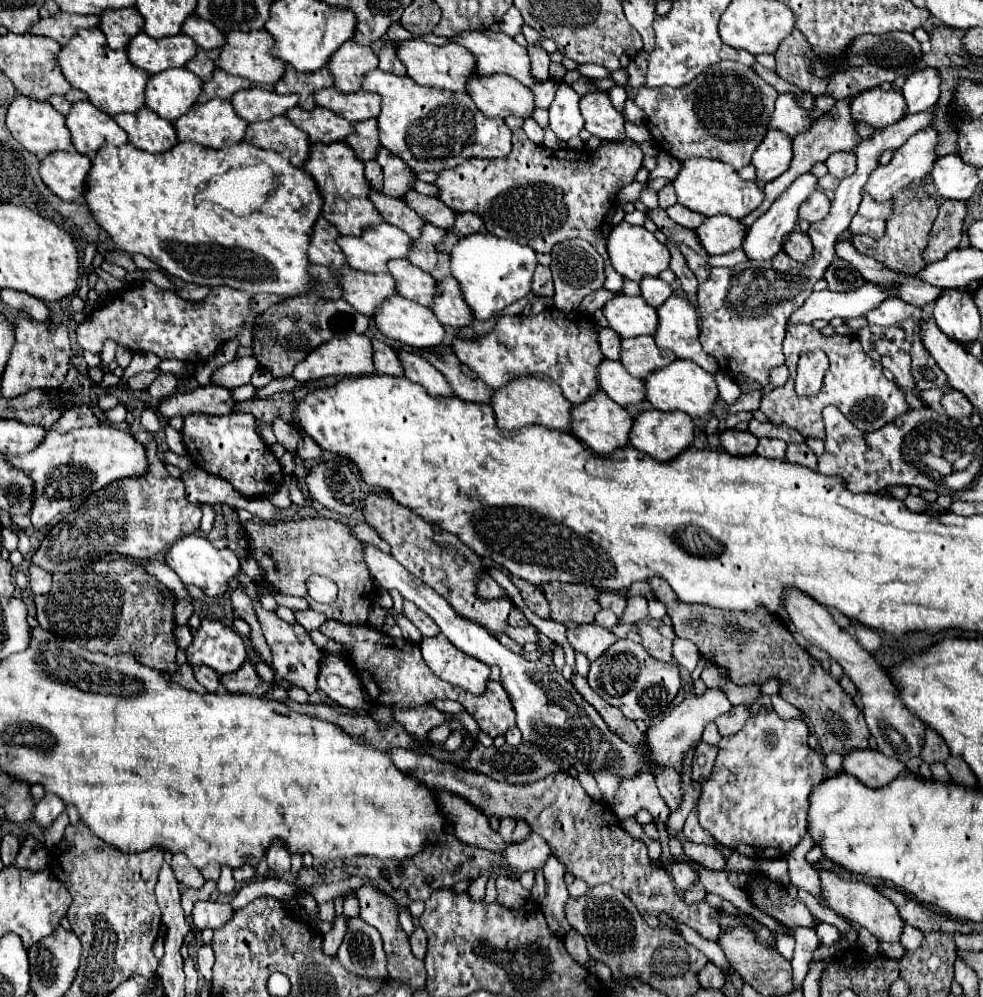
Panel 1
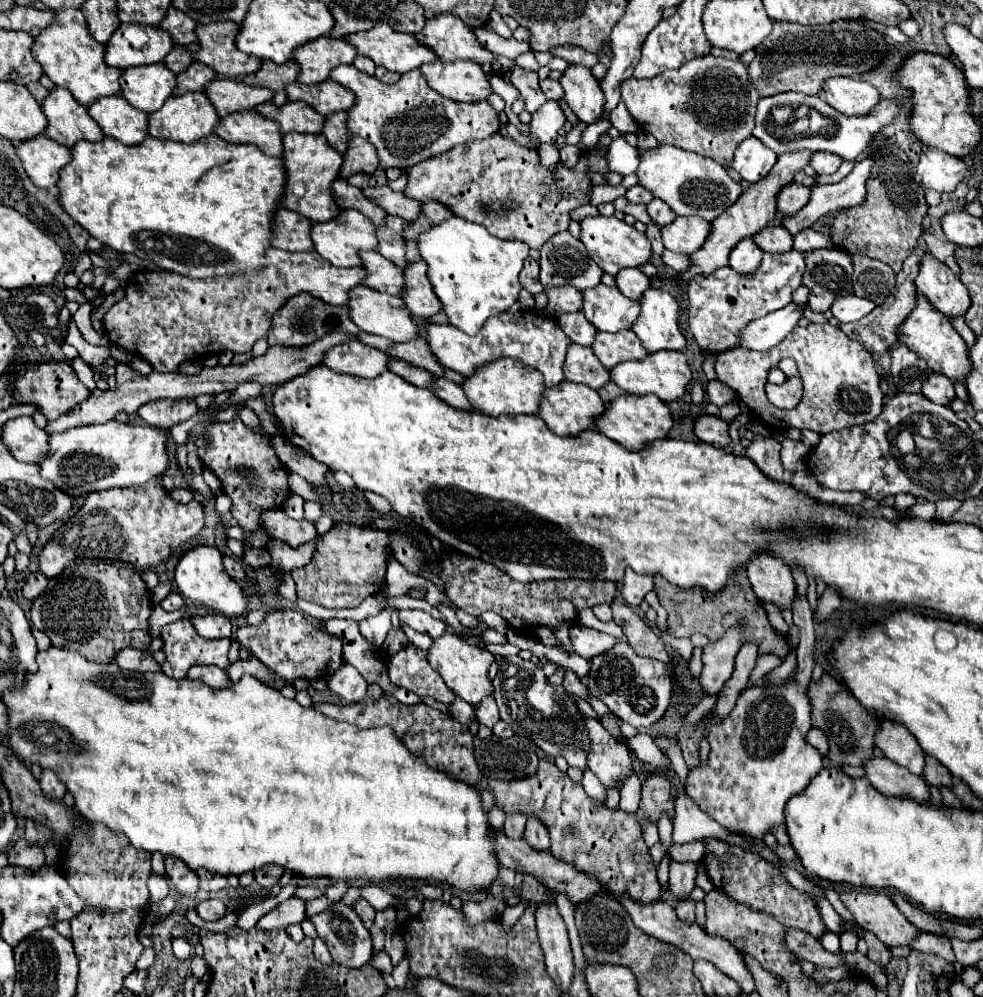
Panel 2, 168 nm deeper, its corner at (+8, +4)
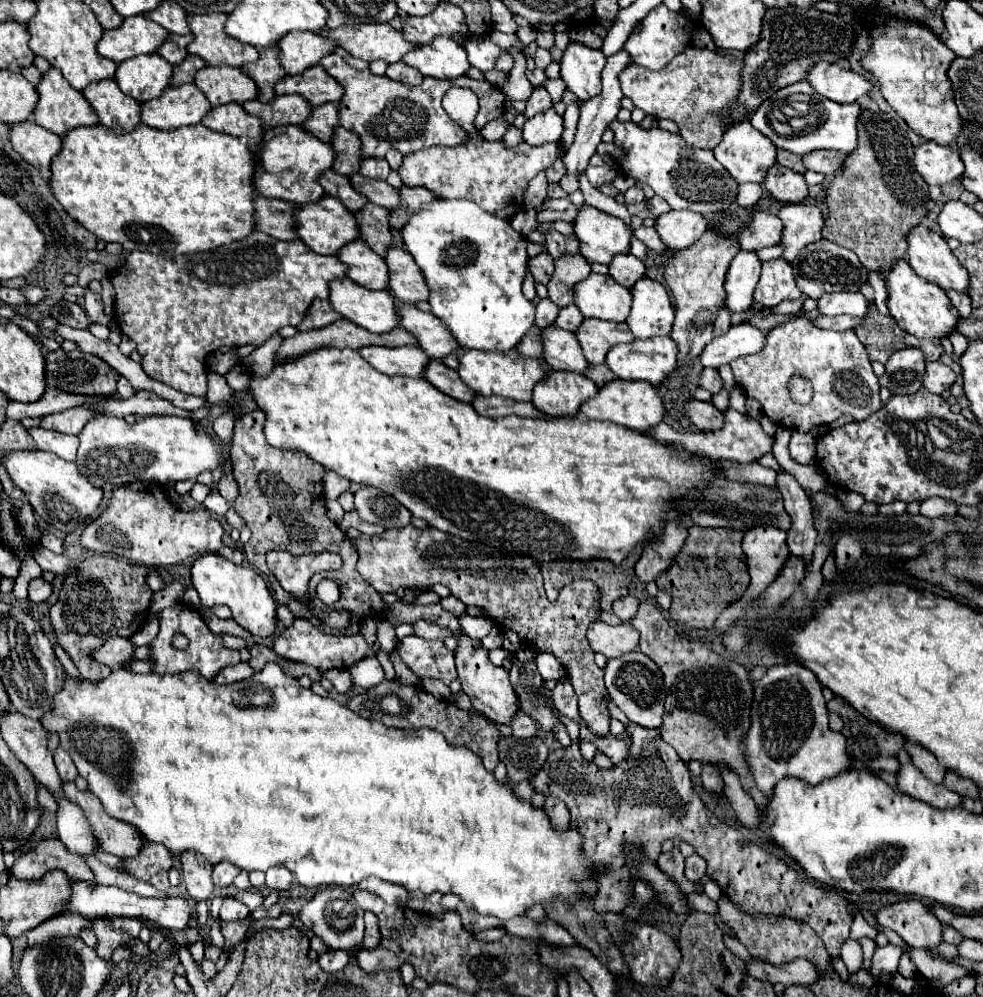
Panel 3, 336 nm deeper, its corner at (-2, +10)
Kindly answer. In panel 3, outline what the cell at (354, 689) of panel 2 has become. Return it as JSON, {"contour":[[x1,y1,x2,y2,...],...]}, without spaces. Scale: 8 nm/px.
{"contour":[[365,657,365,659,357,661,357,665,349,667,349,673,351,673,353,685,359,689,371,689,385,679,385,673,383,673,377,657]]}

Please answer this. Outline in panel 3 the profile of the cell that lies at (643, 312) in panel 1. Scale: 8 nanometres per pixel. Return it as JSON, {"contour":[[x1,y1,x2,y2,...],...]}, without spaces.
{"contour":[[591,273,585,281,577,283,577,301,585,317,605,321,625,321,631,311,633,295,627,287,613,281,609,275]]}

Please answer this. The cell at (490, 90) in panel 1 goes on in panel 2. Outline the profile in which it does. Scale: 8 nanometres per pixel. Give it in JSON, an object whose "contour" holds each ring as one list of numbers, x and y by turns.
{"contour":[[435,59,419,67,419,71,423,73,431,89,449,99,469,103,487,99,487,95,491,93,483,67,465,59,457,59,455,63,443,63]]}

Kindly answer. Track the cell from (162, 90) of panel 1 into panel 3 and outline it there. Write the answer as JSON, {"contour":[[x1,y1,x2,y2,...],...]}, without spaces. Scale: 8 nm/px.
{"contour":[[137,55,117,65,115,81,123,93,135,97,139,103,157,99,169,87,173,77,173,65,161,55]]}

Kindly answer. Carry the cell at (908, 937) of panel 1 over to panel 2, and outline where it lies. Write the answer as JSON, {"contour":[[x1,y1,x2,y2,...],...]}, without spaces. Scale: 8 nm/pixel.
{"contour":[[919,933,919,937,911,943,911,947,915,951,923,951,923,953,935,953,939,957,943,957,949,963,955,963,955,955,951,949,951,941,943,935,933,935,933,933]]}

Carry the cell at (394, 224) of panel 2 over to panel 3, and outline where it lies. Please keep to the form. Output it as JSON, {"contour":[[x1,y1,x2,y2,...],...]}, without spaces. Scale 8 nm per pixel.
{"contour":[[375,203,365,205,365,209,355,213,357,223,361,225,361,239,371,245,379,255,387,255,391,247,391,227,389,227,389,209]]}

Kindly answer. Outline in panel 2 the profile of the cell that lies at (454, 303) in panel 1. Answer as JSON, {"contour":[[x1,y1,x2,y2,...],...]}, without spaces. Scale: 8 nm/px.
{"contour":[[423,261,407,263,407,267,403,269,403,277,405,291,401,299,411,315,431,317,441,311,441,303,431,289,431,283,427,279,427,265]]}

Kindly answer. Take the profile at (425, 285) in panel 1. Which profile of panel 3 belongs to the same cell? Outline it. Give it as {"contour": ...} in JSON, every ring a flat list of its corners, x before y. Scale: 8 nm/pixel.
{"contour":[[357,239,341,249,339,259,349,267,349,277,367,289,389,289,389,265,365,241]]}

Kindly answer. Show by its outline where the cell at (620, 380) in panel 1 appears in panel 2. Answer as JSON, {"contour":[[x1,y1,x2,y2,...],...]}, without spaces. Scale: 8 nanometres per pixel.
{"contour":[[571,343,567,351,567,361,563,365,565,379,571,383,583,383,591,389,601,389,607,381,611,381,611,375,607,369,599,363,599,359,593,355,589,347,579,347]]}

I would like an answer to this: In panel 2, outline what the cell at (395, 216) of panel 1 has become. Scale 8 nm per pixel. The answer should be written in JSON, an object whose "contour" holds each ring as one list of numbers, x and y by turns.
{"contour":[[337,179,335,183,331,183,333,195,335,195,335,203,341,209,357,209,359,213,367,215,367,219,371,219,375,225,383,225,387,213,377,207,375,203,371,203,371,199,367,199,359,187,349,185,345,179]]}

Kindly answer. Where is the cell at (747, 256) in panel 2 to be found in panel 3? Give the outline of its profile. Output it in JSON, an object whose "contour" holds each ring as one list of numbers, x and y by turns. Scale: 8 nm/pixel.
{"contour":[[739,251,725,277,725,291,731,311,745,311,753,303,753,289,759,281,761,259,753,251]]}

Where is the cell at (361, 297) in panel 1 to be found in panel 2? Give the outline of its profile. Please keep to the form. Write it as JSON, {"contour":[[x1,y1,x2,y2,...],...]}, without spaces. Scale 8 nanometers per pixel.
{"contour":[[269,247,265,251,267,267,261,267,259,271,247,271,233,277,211,277,211,279,189,279,183,275,177,275,167,269,159,271,143,271,137,275,137,279,129,281,125,285,125,297,117,301,107,313,105,313,105,331,113,345,123,347,129,353,139,353,153,371,179,371,179,365,185,361,195,361,203,353,247,353,251,351,253,343,261,337,267,337,273,315,283,307,283,303,289,297,295,297,299,293,309,293,317,299,323,299,331,305,343,305,347,303,347,291,355,285,363,283,365,269,363,267,351,267,351,269,339,269,331,263,327,263,319,253,315,251,303,251,303,253,291,253,283,249]]}

